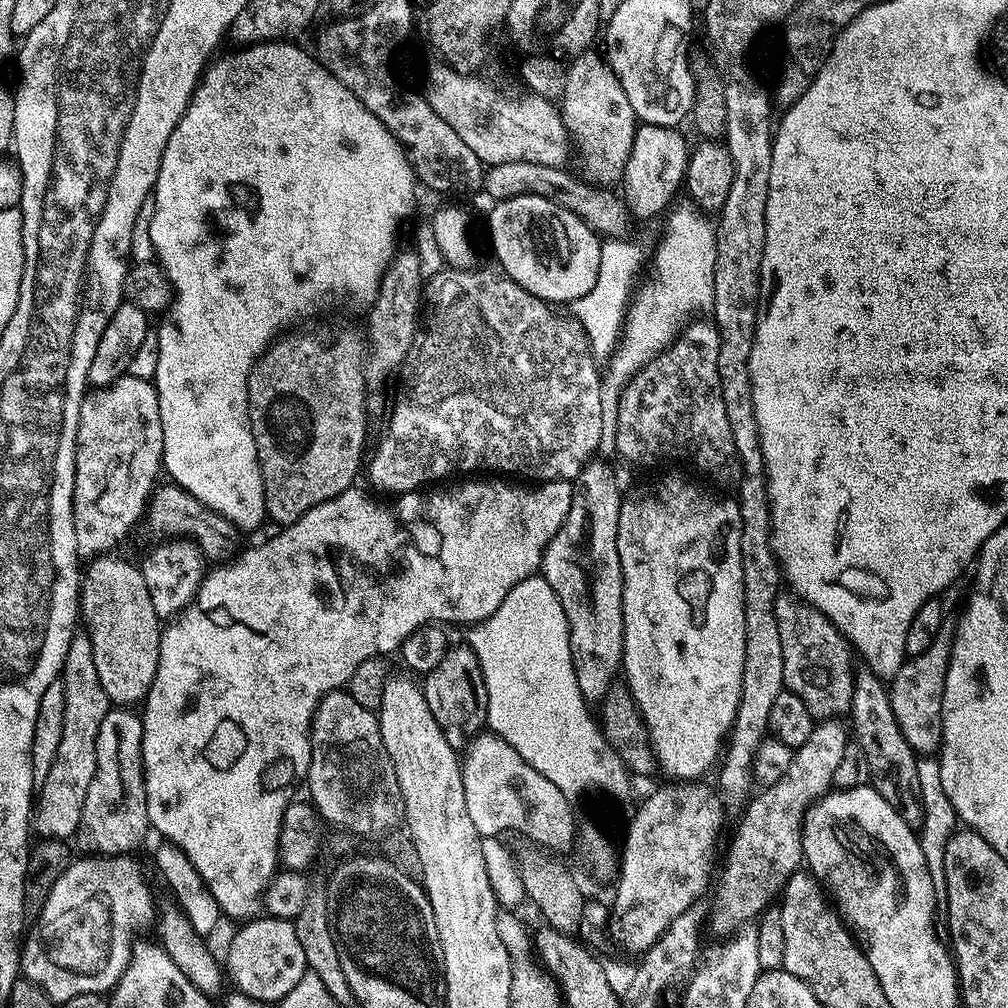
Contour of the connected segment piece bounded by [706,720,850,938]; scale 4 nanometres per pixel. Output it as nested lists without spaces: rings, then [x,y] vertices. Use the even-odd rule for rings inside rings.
[[[836,720],[831,721],[821,721],[820,723],[817,723],[809,736],[809,738],[806,738],[806,742],[802,744],[799,748],[795,749],[793,751],[793,756],[791,758],[791,762],[789,765],[789,769],[786,770],[786,773],[782,774],[782,777],[778,778],[776,782],[774,782],[773,786],[766,787],[761,789],[756,795],[753,795],[750,799],[748,804],[745,805],[745,808],[743,809],[744,816],[738,826],[738,830],[728,848],[728,856],[724,862],[724,868],[720,874],[718,874],[717,880],[714,884],[714,889],[712,892],[712,895],[714,896],[710,898],[709,903],[709,914],[708,919],[706,921],[706,928],[716,936],[724,936],[723,938],[729,937],[730,935],[733,935],[736,931],[739,931],[741,928],[739,928],[742,924],[748,922],[751,920],[755,921],[764,910],[766,910],[767,906],[773,901],[780,893],[781,890],[784,887],[785,882],[793,875],[795,871],[797,871],[801,864],[803,863],[803,851],[804,851],[804,843],[803,843],[803,829],[804,829],[804,819],[807,816],[807,813],[809,809],[812,807],[812,805],[819,800],[824,795],[827,795],[829,790],[831,789],[831,786],[833,785],[832,780],[834,776],[835,768],[839,765],[839,760],[842,759],[843,751],[845,749],[845,746],[850,742],[850,738],[847,732],[847,729],[843,728],[843,723],[840,723]]]

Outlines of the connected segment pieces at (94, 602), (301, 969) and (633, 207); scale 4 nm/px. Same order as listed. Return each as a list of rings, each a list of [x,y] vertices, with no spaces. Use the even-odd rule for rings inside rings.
[[[116,554],[95,557],[82,576],[80,607],[83,619],[88,619],[86,631],[94,646],[94,667],[98,670],[98,682],[106,690],[109,701],[116,706],[136,706],[147,696],[154,674],[158,670],[162,617],[150,602],[150,590],[146,590],[146,578],[139,567],[128,560],[119,560]]]
[[[261,915],[261,920],[257,918],[249,919],[232,936],[232,941],[228,944],[228,964],[226,960],[226,976],[232,980],[235,991],[245,992],[250,998],[255,1000],[267,1000],[269,1002],[279,1002],[284,999],[294,986],[298,986],[298,978],[302,978],[308,971],[306,953],[302,950],[302,945],[298,943],[296,925],[292,920],[279,920],[277,916]]]
[[[641,123],[634,134],[634,142],[630,146],[622,177],[622,200],[627,211],[631,215],[633,212],[640,220],[652,220],[659,212],[667,213],[670,205],[677,199],[676,191],[679,188],[681,190],[685,183],[690,144],[684,141],[682,133],[676,131],[680,130],[675,127]]]

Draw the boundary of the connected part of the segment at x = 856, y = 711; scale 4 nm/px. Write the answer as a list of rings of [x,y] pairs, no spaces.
[[[867,670],[859,671],[856,675],[851,720],[851,731],[856,731],[855,743],[862,746],[866,762],[870,762],[871,787],[875,788],[878,794],[882,794],[882,798],[886,798],[886,802],[890,802],[894,810],[898,810],[906,826],[913,830],[920,829],[923,826],[923,802],[918,782],[918,756],[906,742],[898,720],[894,718],[885,681]]]

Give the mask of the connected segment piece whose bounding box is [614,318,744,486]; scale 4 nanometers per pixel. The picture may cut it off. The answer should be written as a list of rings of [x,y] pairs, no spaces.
[[[700,318],[689,323],[672,341],[670,347],[659,352],[642,371],[631,380],[620,396],[620,410],[616,419],[615,449],[632,464],[652,464],[659,456],[668,460],[685,460],[700,472],[705,472],[720,484],[739,485],[744,479],[738,446],[730,434],[730,421],[726,418],[726,402],[722,402],[722,386],[718,378],[718,350],[720,332],[715,323]]]

